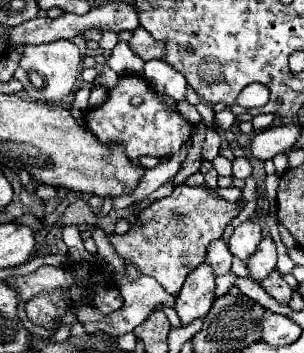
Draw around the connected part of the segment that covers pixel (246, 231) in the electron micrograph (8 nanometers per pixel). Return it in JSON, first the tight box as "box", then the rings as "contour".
{"box":[230,220,262,262],"contour":[[[246,220],[234,228],[234,234],[230,238],[230,252],[242,262],[246,262],[256,252],[260,240],[262,240],[260,226],[252,220]]]}

